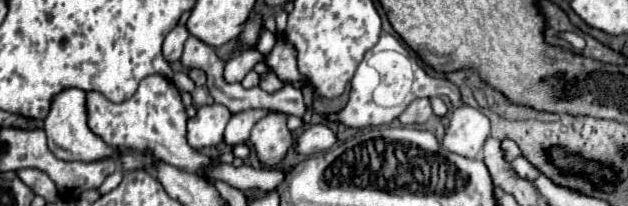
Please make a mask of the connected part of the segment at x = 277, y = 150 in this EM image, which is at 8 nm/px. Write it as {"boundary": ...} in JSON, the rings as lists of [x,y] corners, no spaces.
{"boundary":[[[271,111],[251,129],[249,143],[255,149],[257,159],[267,167],[277,167],[295,147],[293,133],[287,127],[287,117],[289,115],[281,111]]]}

